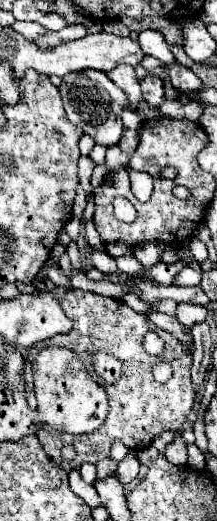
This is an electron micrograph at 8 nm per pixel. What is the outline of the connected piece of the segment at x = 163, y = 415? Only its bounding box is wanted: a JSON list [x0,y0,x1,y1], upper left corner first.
[37,289,195,471]

